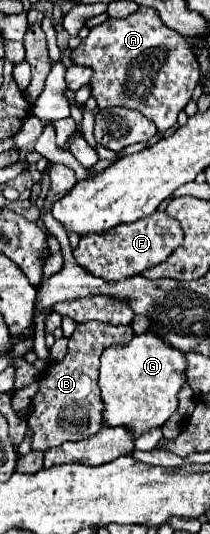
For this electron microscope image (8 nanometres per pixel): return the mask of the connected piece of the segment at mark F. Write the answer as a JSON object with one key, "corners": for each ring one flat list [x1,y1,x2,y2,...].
{"corners":[[157,210,151,216,145,216,143,220,119,224,105,232,89,232,87,236,81,236,77,248,73,250,73,256,77,264,85,268,89,274,103,278,105,282,117,282,129,276,137,276,143,270,165,262,167,256,171,256,171,252,181,244,183,244,181,224,175,218,167,216,163,210]]}

